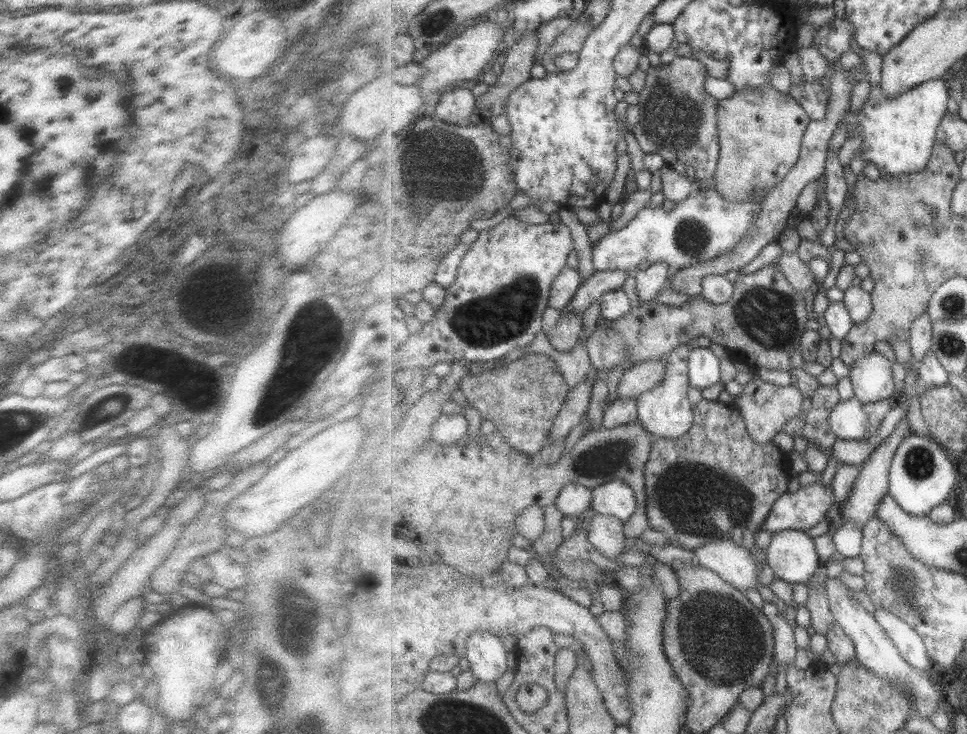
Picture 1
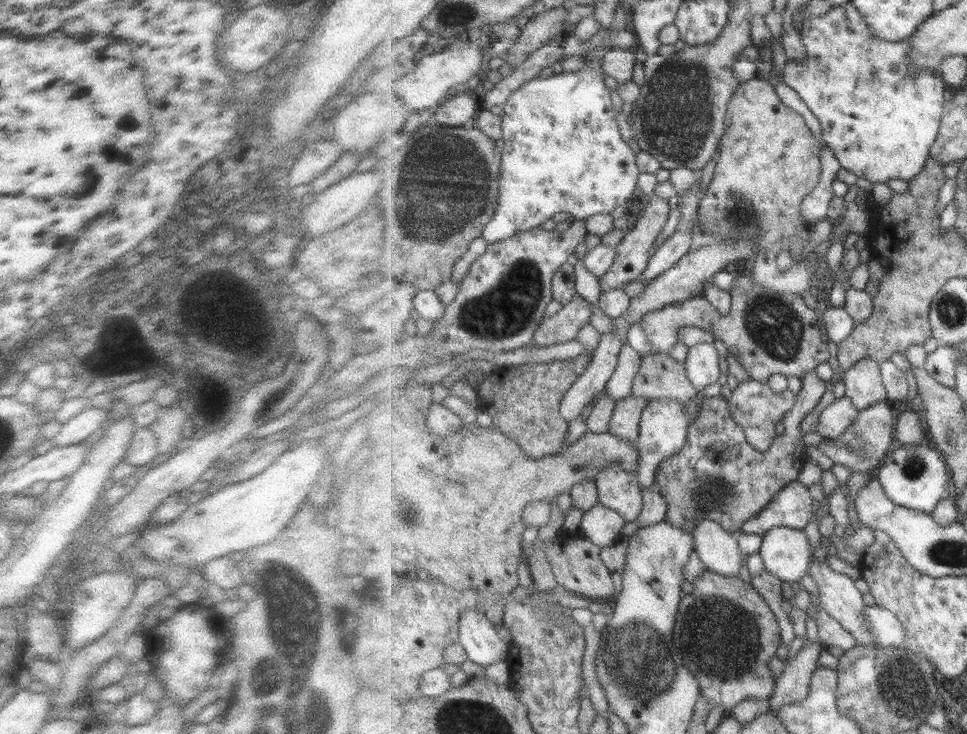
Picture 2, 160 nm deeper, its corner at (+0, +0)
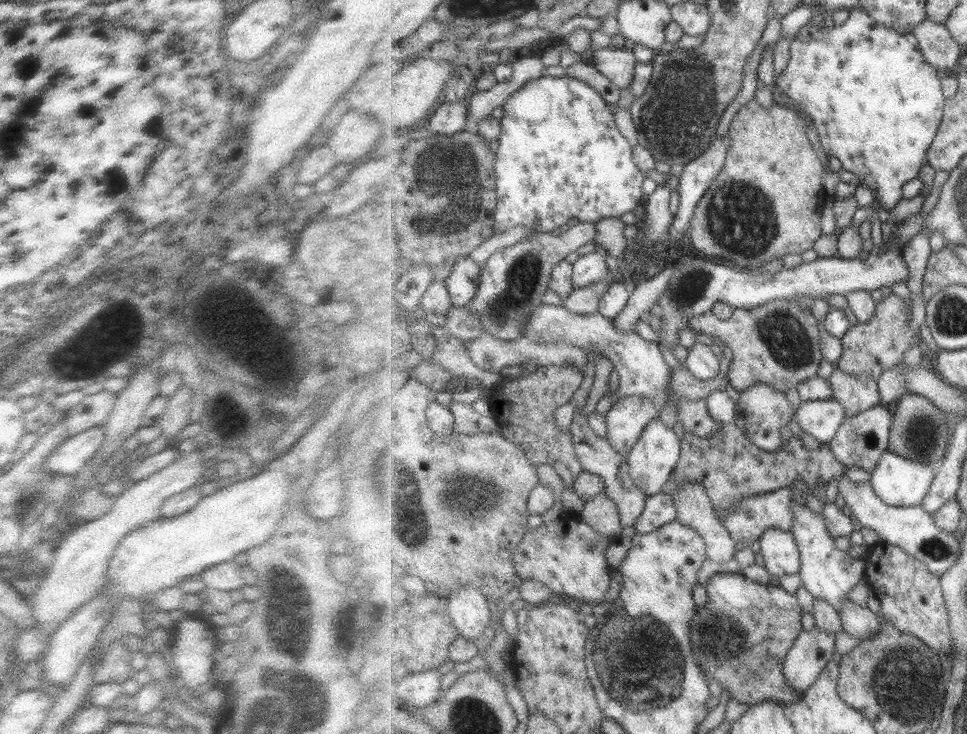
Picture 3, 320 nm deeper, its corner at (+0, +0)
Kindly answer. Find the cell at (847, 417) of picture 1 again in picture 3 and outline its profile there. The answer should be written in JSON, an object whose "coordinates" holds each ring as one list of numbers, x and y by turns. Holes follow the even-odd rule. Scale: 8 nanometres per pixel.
{"coordinates":[[832,399,802,401,794,414,806,437,825,445,835,438,846,418,845,407]]}

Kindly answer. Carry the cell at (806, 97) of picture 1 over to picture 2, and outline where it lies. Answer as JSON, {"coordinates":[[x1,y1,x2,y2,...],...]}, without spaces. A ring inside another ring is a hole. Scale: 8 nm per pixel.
{"coordinates":[[847,2,838,7,832,7,827,13,820,16,813,15,803,21,800,30,803,44,805,45,806,57,802,61,788,61,783,68,783,83,791,87,803,100,806,106,813,112,820,122,821,138,840,160,842,167,852,172,859,178,865,178,872,184,887,184,889,180,905,180,909,182,915,178,926,166,929,159,931,147,938,138,942,118,945,111,945,90,948,85,941,75,935,74,933,70,915,70,912,67,912,50,914,46,909,39,904,41,888,41,878,37,867,24,865,16,852,3]]}

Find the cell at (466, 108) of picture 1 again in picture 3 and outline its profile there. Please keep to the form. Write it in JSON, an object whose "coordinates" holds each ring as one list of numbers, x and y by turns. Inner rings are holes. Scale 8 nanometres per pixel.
{"coordinates":[[463,102,446,103,435,109,428,117,422,131,453,136,465,131,468,121,468,106]]}

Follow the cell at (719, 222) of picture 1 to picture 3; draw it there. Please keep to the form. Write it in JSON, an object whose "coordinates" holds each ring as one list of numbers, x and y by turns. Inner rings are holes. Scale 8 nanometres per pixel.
{"coordinates":[[596,250,579,257,573,266,573,287,581,289,609,276,605,253]]}

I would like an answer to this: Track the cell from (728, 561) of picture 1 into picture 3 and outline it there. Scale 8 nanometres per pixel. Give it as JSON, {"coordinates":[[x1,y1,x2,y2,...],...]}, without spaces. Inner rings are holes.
{"coordinates":[[688,482,681,483,678,489,674,491,672,489,668,489,668,491,674,497,675,506,678,509,678,521,689,528,695,529,705,539,707,559,721,564,734,560,738,543,727,530,704,486]]}

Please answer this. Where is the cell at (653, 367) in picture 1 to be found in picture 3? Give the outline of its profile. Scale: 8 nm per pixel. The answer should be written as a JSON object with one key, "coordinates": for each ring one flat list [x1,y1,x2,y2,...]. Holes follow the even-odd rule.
{"coordinates":[[685,364,681,369,672,371,672,388,670,393,675,400,706,399,711,392,727,390,731,384,728,375,717,375,709,380,699,380]]}

